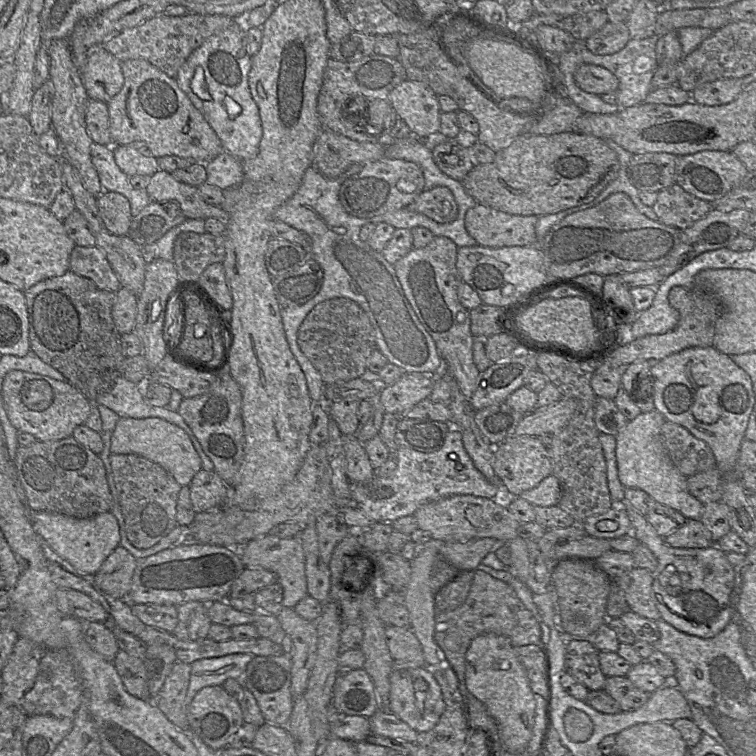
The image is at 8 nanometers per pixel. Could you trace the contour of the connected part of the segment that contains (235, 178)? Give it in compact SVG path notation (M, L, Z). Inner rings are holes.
M226 151L205 163L208 184L221 190L228 189L244 180L242 161Z

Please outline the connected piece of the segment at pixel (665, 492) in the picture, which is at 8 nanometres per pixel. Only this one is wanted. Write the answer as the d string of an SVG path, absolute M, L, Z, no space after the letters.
M654 409L640 413L628 421L616 437L616 459L618 476L625 488L645 491L657 503L679 511L686 519L699 519L704 504L691 495L687 488L687 478L672 463L661 438L661 427L666 418Z

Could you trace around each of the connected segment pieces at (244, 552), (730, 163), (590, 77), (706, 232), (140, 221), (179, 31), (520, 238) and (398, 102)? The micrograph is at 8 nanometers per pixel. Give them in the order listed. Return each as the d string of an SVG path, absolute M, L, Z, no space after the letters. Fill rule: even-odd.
M272 533L266 534L244 545L240 550L240 557L245 567L261 567L277 575L277 582L283 588L283 607L294 608L299 601L308 595L306 559L298 537L280 538Z
M699 151L678 156L676 163L676 183L686 192L713 203L739 184L748 169L732 151Z
M593 64L580 65L574 73L574 79L580 89L599 96L616 92L619 86L614 74L602 66Z
M712 208L704 217L682 231L680 245L672 257L658 267L663 279L682 268L699 254L727 247L741 233L752 213L746 209L734 209L729 212L723 212Z
M150 202L132 218L127 235L143 248L155 243L185 220L177 202Z
M187 13L184 16L157 15L141 24L122 30L104 41L102 46L120 62L143 59L175 79L178 70L207 38L227 29L233 19L221 15Z
M477 203L465 215L465 228L484 247L533 246L538 217L512 215Z
M406 79L389 94L393 109L410 128L411 135L425 139L439 132L441 110L435 92L426 84Z

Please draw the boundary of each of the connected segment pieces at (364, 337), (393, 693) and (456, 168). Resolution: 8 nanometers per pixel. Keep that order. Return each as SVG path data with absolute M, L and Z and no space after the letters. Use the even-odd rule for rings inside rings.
M344 297L329 299L317 304L299 327L297 343L320 373L325 385L360 378L368 369L368 361L372 352L377 350L374 329L369 317L356 302Z
M394 660L390 675L390 712L417 732L427 732L435 727L445 708L441 687L431 668Z
M461 132L460 138L448 139L432 147L433 160L439 169L462 182L476 164L470 151L470 142L476 142L476 136Z

